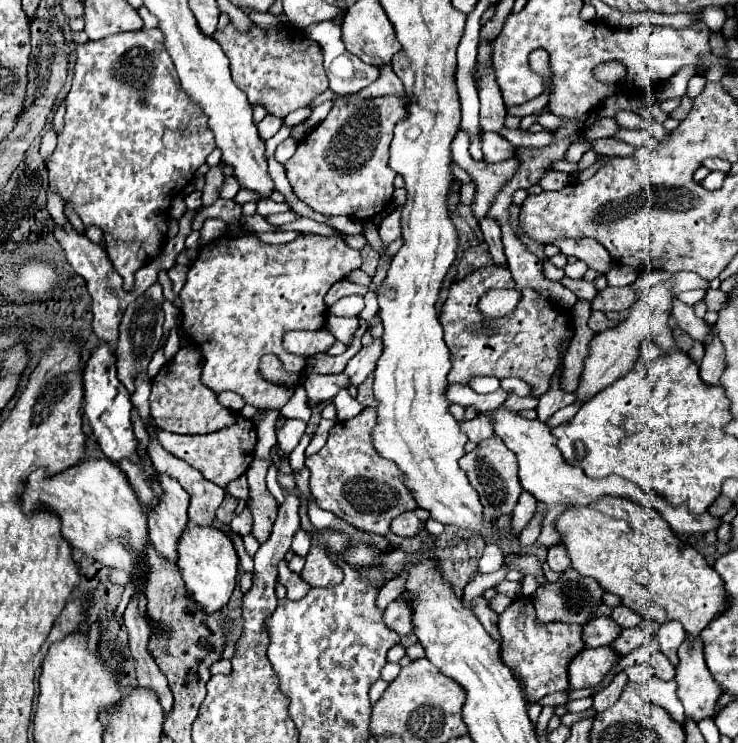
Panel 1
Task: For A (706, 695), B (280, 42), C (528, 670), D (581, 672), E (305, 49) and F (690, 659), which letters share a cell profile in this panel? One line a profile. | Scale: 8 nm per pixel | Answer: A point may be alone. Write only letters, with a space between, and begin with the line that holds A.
A F
B E
C
D

